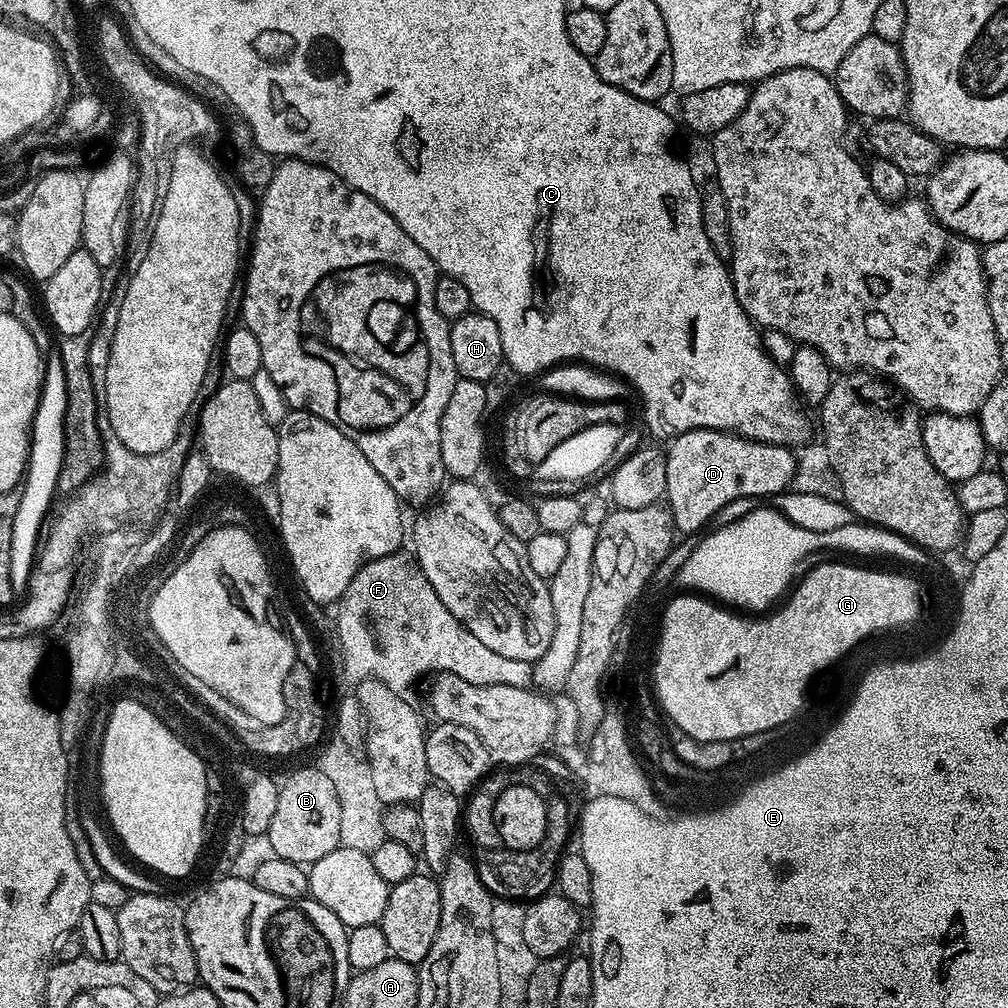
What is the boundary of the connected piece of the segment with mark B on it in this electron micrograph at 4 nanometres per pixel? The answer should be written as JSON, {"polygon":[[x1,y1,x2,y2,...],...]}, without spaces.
{"polygon":[[316,766,300,768,288,781,280,784,278,806,274,809,274,822,267,834,276,855,295,864,310,866,318,858,326,858,330,850,341,847,339,838,340,815,338,795,333,783]]}

